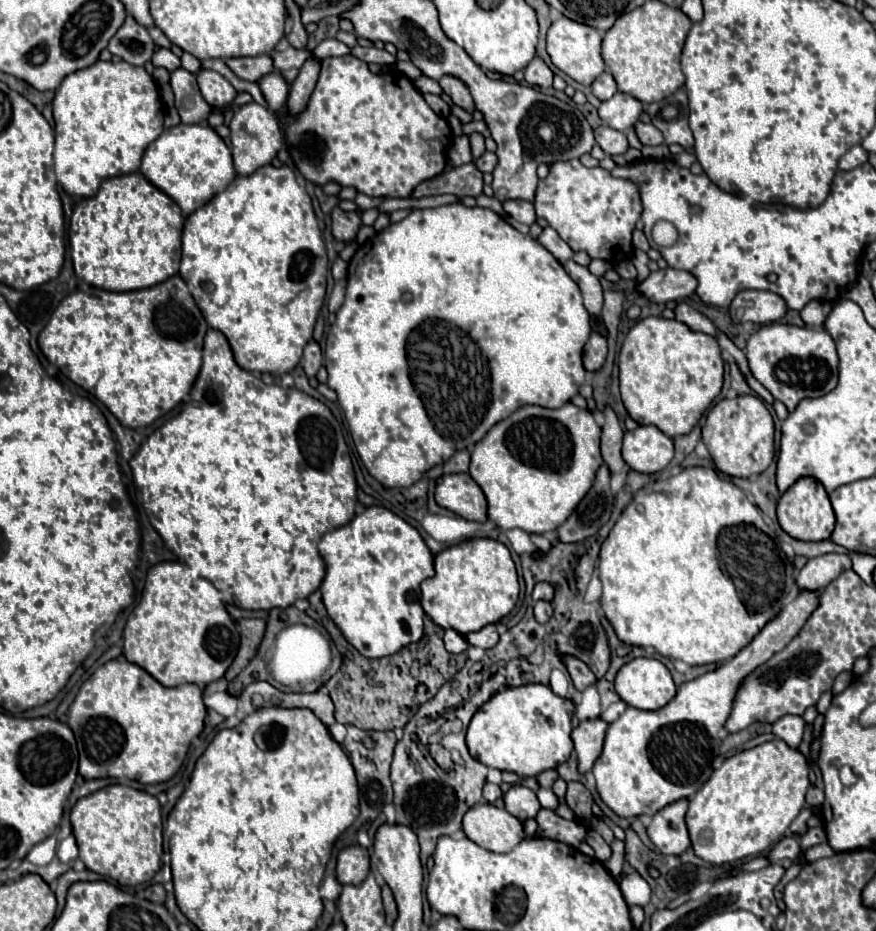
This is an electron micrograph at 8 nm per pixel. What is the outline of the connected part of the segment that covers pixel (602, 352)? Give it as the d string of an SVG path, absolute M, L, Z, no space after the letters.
M593 332L583 350L583 366L587 372L599 372L607 356L607 342L601 334Z

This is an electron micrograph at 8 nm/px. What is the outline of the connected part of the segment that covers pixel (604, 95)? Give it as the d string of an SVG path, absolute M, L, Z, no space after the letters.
M605 70L591 86L593 94L599 98L599 100L609 100L615 92L617 92L617 84L615 84L615 78L611 76L609 70Z

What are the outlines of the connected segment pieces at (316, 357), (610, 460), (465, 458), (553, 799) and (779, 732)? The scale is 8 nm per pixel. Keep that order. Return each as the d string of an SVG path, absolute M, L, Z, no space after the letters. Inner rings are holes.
M311 340L307 346L305 346L305 352L303 352L303 370L307 376L315 376L319 366L323 364L323 354L321 354L321 348L315 340Z
M609 404L605 406L603 416L605 416L605 424L603 424L603 434L601 434L601 456L603 456L603 462L609 468L611 476L615 476L625 468L625 460L621 458L623 430Z
M467 450L455 452L455 456L451 456L451 460L447 460L447 464L443 466L443 472L445 472L445 474L469 472L469 462L471 462L471 456L469 456Z
M539 788L537 790L537 798L539 798L539 802L541 802L541 806L543 808L549 808L549 810L555 810L557 808L557 796L551 792L551 790L547 790L547 788Z
M787 714L781 716L775 724L773 724L773 734L779 736L781 740L785 740L791 748L797 748L803 736L803 716L795 716L795 714Z

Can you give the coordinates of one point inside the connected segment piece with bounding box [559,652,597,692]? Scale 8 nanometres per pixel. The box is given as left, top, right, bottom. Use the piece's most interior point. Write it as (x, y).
(580, 674)

